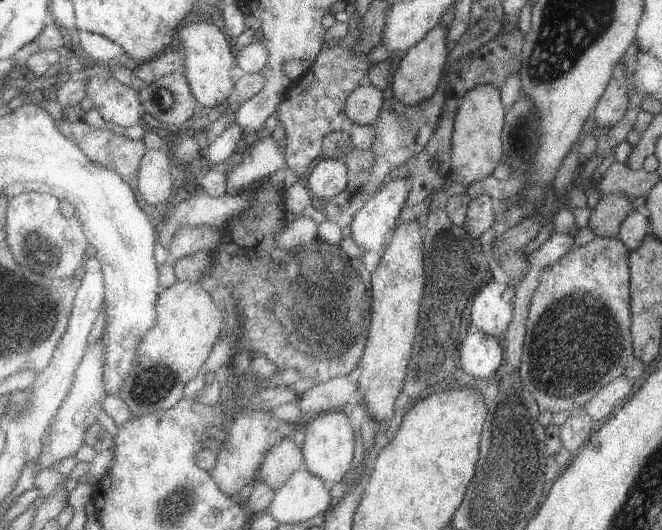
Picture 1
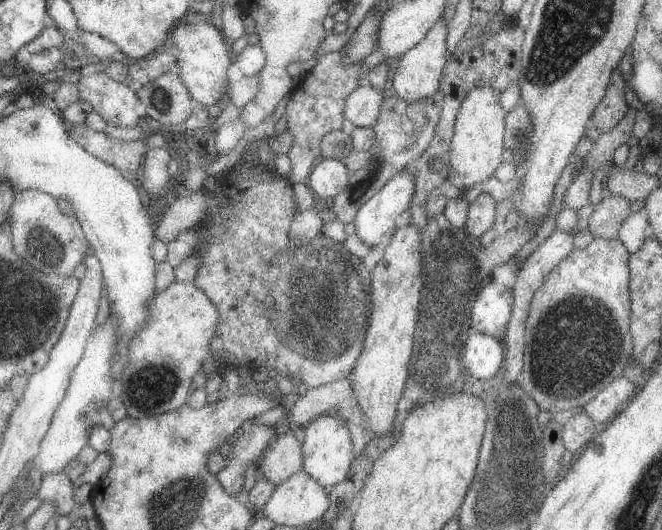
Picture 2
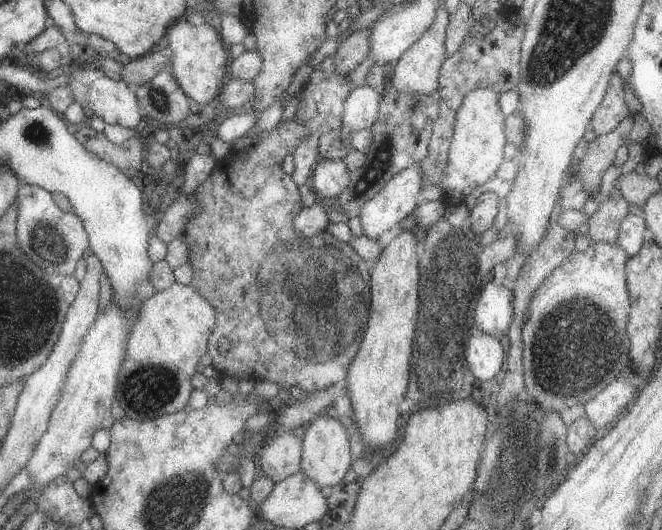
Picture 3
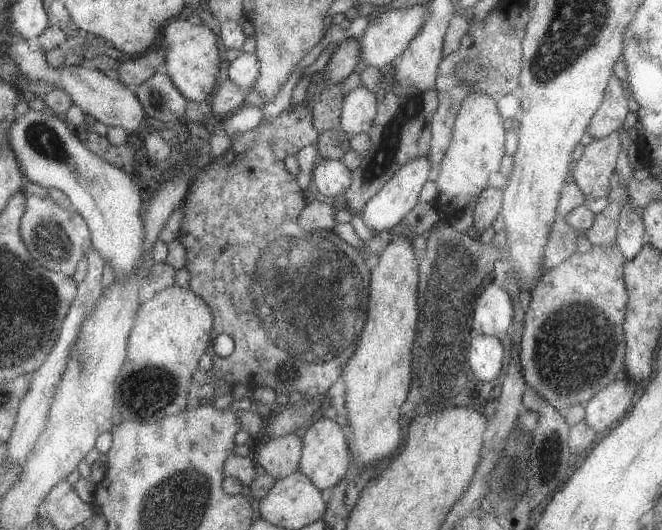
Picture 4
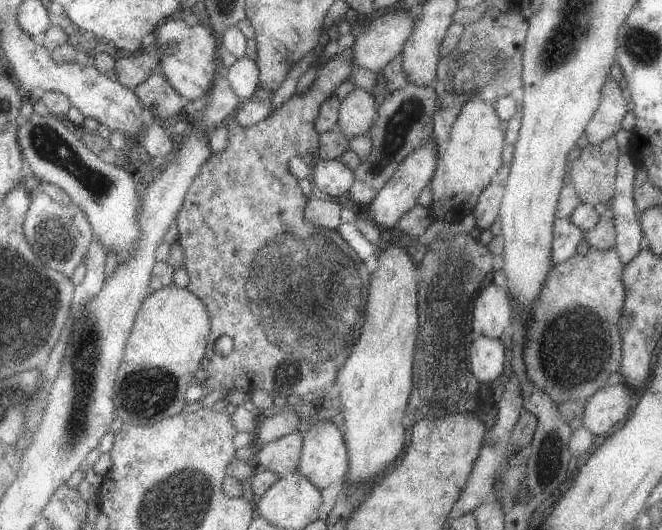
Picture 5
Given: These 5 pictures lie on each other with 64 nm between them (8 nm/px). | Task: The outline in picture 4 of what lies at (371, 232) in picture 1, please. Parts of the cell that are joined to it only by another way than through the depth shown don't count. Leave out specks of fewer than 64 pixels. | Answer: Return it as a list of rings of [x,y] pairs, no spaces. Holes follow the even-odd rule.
[[[427,156],[425,158],[415,158],[415,160],[409,160],[405,166],[401,166],[383,186],[381,190],[361,208],[359,216],[363,218],[363,224],[375,234],[381,234],[381,232],[389,232],[395,224],[403,222],[403,218],[407,216],[407,212],[419,204],[417,202],[417,196],[419,196],[419,190],[421,186],[429,180],[429,172],[431,172],[431,166],[429,166],[429,160]]]

